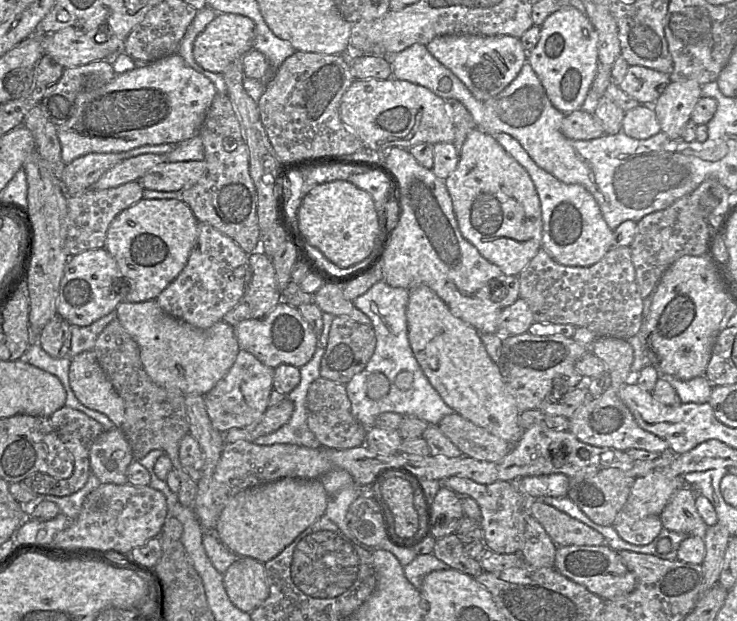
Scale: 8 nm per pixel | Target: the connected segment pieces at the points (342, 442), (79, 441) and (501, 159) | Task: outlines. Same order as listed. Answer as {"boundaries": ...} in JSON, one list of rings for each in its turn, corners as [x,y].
{"boundaries":[[[[318,377],[308,389],[306,418],[310,431],[322,446],[333,449],[348,449],[365,443],[367,430],[351,413],[351,404],[344,384]]],[[[63,406],[55,411],[49,420],[61,442],[71,454],[74,464],[73,473],[67,479],[55,479],[52,476],[37,472],[23,480],[23,484],[37,495],[68,496],[79,491],[86,484],[90,475],[89,453],[93,442],[105,430],[103,426],[86,414]]],[[[479,128],[471,130],[459,153],[455,170],[444,180],[462,236],[506,276],[518,276],[542,247],[540,200],[528,172],[490,135]]]]}

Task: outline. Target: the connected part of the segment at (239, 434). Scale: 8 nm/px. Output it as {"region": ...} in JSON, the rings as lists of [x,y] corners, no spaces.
{"region":[[[285,398],[275,406],[268,407],[263,416],[253,425],[244,428],[231,428],[221,432],[225,443],[239,440],[254,442],[258,437],[270,434],[284,425],[290,419],[294,410],[294,403]]]}

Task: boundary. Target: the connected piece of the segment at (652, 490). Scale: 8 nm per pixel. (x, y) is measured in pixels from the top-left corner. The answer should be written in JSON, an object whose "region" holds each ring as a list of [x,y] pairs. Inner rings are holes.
{"region":[[[651,472],[636,478],[629,497],[613,524],[618,535],[628,543],[635,545],[651,543],[663,528],[662,511],[676,490],[682,486],[686,486],[682,477],[667,477],[661,472]]]}

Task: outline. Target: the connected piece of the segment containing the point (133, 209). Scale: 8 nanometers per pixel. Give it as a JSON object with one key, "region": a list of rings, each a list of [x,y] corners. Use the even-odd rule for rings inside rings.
{"region":[[[141,199],[120,212],[107,230],[105,249],[117,262],[128,284],[126,302],[143,302],[157,296],[181,273],[198,235],[199,221],[182,199]]]}

